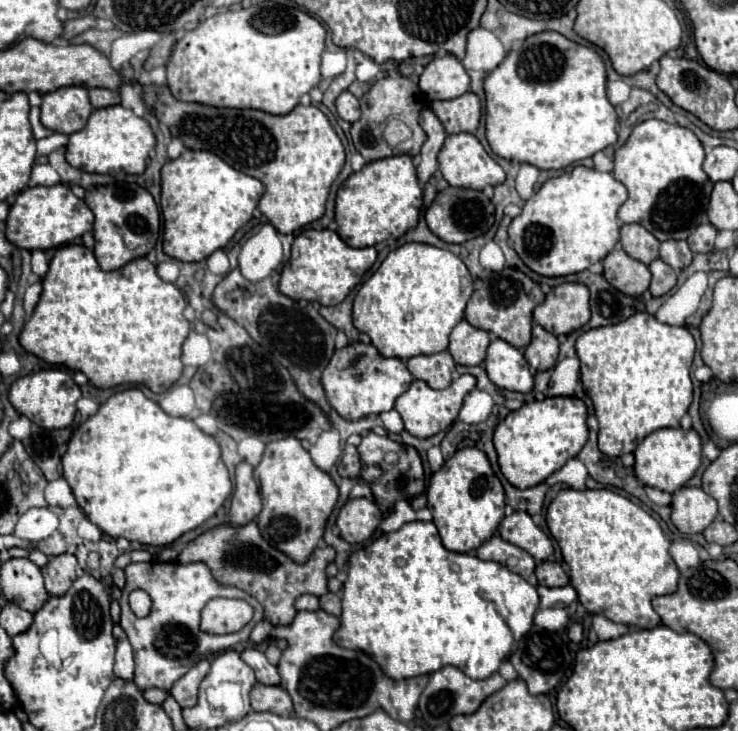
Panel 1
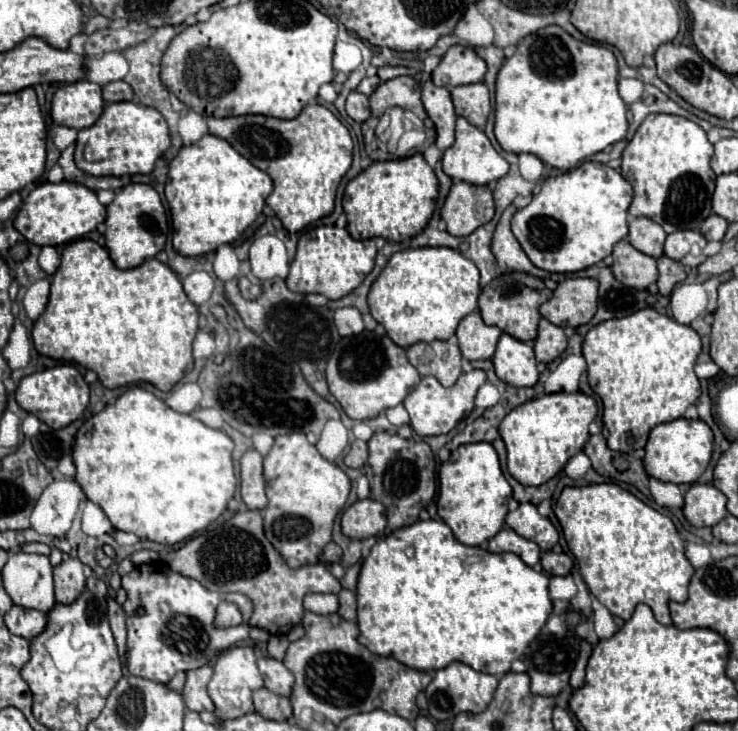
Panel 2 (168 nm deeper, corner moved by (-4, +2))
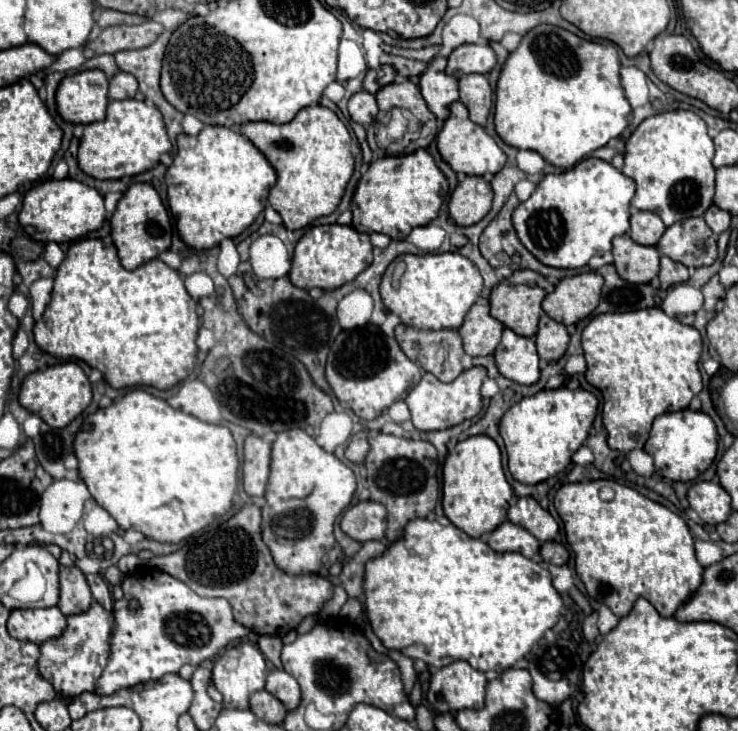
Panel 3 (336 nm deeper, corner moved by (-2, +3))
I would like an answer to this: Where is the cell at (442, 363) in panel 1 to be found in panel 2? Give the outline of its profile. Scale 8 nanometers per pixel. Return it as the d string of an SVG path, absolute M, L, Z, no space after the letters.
M433 340L417 342L405 348L409 362L419 370L421 376L435 376L445 388L453 386L461 376L461 350L457 342Z

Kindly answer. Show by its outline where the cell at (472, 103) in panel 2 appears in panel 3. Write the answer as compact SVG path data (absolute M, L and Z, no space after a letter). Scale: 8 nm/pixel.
M465 75L459 79L459 101L469 109L471 121L485 125L491 111L491 85L487 75Z

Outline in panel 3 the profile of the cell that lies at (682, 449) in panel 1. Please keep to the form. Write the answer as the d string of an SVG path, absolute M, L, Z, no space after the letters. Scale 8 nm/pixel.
M675 411L663 413L653 421L653 429L645 443L645 451L655 459L655 473L671 481L697 479L717 455L717 429L709 415L701 411Z

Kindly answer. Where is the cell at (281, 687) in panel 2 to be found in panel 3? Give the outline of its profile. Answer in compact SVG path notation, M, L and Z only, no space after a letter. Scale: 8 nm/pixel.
M271 669L267 673L267 685L265 689L275 695L277 699L281 699L281 703L291 711L299 705L301 701L301 693L299 693L299 683L295 681L295 677L291 677L287 671L283 669Z

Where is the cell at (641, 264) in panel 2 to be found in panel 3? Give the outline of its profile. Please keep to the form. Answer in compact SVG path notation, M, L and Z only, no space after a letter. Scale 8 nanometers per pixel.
M629 235L615 237L613 257L615 257L613 265L619 277L623 277L627 283L643 285L649 283L659 273L659 255L655 247L639 245Z

